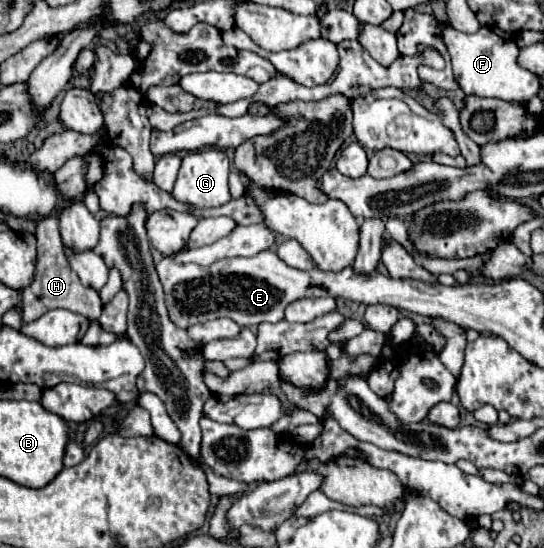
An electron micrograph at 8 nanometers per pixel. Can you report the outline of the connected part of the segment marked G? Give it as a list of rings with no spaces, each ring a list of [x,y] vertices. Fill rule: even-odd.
[[[221,149],[193,151],[193,153],[187,153],[183,157],[181,169],[179,169],[179,175],[177,175],[177,181],[175,181],[171,195],[179,203],[187,203],[189,207],[197,207],[197,209],[219,207],[219,205],[225,205],[231,201],[227,177],[229,177],[229,159]]]

